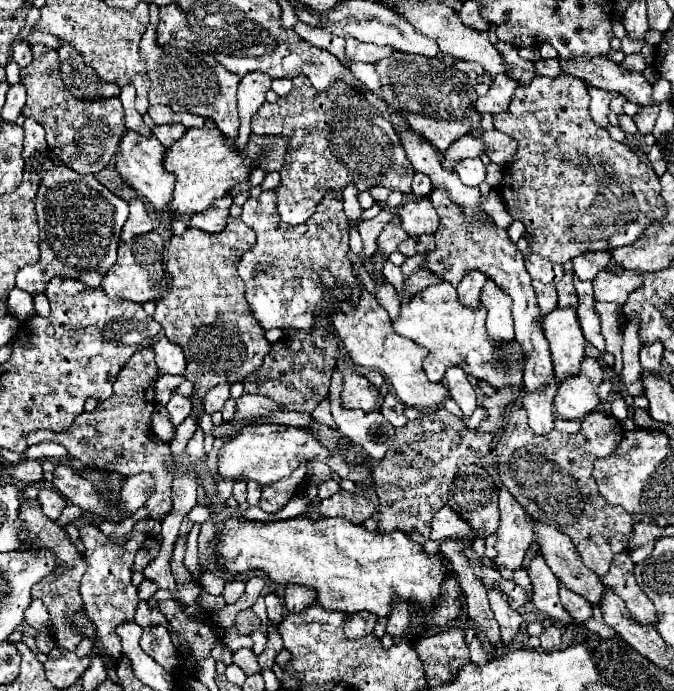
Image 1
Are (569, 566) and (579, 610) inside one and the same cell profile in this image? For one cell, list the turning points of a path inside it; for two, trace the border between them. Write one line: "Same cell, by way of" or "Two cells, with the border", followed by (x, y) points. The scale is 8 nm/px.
Two cells, with the border (561, 585), (572, 589), (576, 594), (580, 594), (580, 596), (586, 598), (593, 605)

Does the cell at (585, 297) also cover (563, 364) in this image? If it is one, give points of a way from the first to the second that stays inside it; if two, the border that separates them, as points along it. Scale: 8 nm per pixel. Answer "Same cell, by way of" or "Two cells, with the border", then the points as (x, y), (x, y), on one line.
Two cells, with the border (575, 309), (580, 328), (582, 329), (582, 332), (584, 333), (584, 338), (587, 340), (587, 342)

